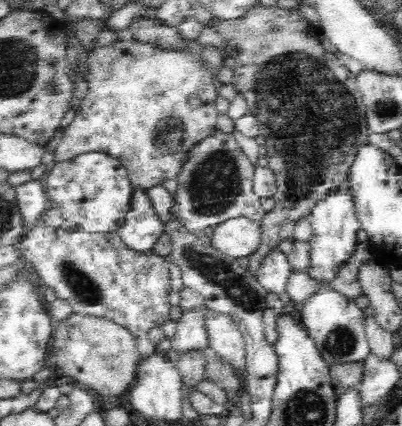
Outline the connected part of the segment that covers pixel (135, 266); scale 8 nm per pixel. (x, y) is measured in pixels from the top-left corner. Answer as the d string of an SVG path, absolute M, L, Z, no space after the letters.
M42 224L27 232L16 244L20 259L32 266L38 274L42 289L50 288L59 300L66 300L76 314L108 318L126 327L134 335L141 359L152 358L156 347L148 338L148 330L168 320L169 296L172 292L169 263L164 257L153 253L138 253L131 250L117 234L94 234L85 231L68 231Z

